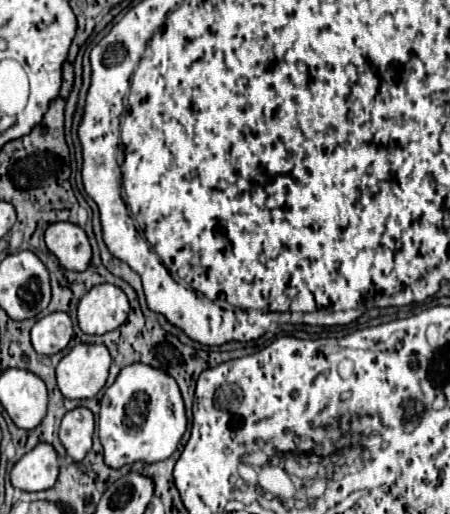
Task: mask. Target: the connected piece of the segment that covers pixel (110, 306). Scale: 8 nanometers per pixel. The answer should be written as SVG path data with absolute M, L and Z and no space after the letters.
M101 283L83 295L79 303L79 327L83 333L103 335L121 325L127 313L127 295L111 283Z

